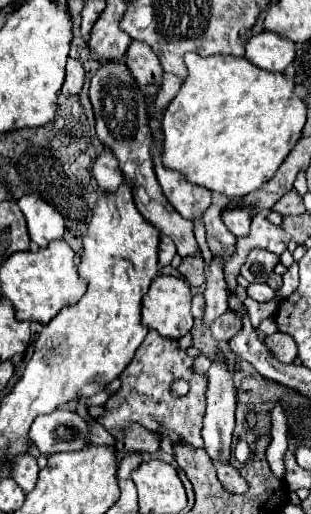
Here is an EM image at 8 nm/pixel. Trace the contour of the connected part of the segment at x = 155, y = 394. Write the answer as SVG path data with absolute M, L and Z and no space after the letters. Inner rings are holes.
M151 330L145 342L139 346L131 364L127 366L127 370L123 370L121 388L105 404L107 412L97 418L99 424L103 424L117 440L123 438L123 434L119 432L125 426L139 422L155 434L171 436L171 442L177 442L179 438L183 438L187 444L195 448L203 448L201 426L203 426L203 414L205 414L207 384L197 374L191 374L191 362L193 358L187 356L187 352L181 350L175 340L163 338ZM175 380L187 380L191 390L185 396L173 396L171 384Z

